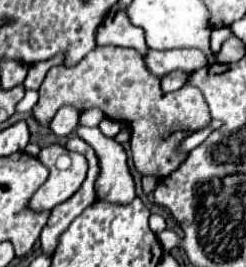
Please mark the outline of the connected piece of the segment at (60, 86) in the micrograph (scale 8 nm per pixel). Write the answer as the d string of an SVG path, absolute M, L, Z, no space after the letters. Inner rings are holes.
M97 46L79 64L53 66L47 72L39 88L39 102L33 108L35 120L49 126L55 112L65 104L75 106L79 112L97 106L107 118L129 124L133 128L130 138L133 164L139 174L155 178L173 174L189 156L189 152L181 152L181 142L211 122L207 102L199 88L185 86L173 94L165 94L159 86L159 76L147 70L141 54L133 48L119 46Z

